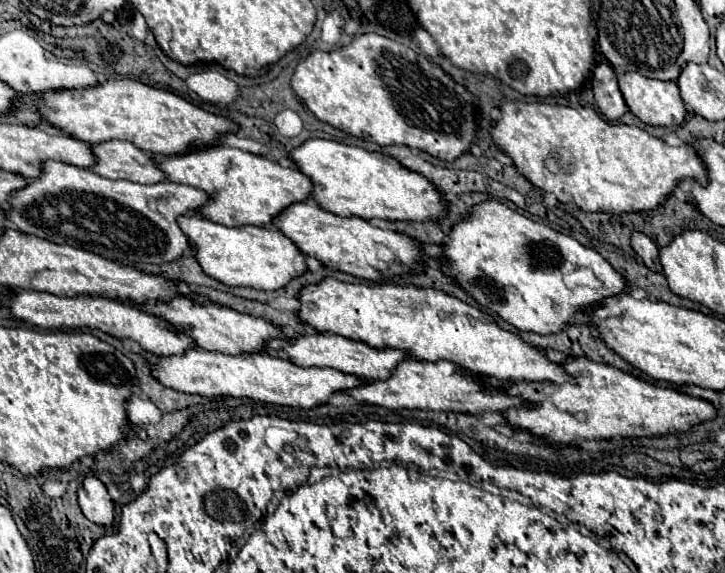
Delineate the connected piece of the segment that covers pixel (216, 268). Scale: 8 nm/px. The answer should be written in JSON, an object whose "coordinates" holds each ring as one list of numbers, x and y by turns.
{"coordinates":[[199,213,183,215,177,221,195,247,203,271,225,285,275,291,283,289,293,277,307,273,307,255,303,255,303,251,299,251,299,247,277,227,225,227,203,219]]}

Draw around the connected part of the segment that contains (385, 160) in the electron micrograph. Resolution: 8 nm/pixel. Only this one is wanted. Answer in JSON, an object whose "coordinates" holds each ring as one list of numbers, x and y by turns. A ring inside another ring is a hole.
{"coordinates":[[309,139,293,149,291,159,313,181,313,199,339,217,387,219,387,221,437,221,447,215,447,203,439,189,421,173,409,171,397,159,349,147,327,139]]}

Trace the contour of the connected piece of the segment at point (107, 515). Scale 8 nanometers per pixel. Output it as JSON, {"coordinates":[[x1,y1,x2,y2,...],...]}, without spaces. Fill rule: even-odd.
{"coordinates":[[87,477,83,485,77,491,79,495,79,505,83,515,101,525,101,527,111,527,115,521,115,505,113,499,107,491,107,487,97,479,97,477]]}

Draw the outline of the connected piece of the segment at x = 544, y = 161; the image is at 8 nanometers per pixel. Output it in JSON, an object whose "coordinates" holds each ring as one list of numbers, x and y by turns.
{"coordinates":[[503,101,499,105,501,117,491,127,493,141,501,151,511,157,513,167,541,191,553,193,561,203,575,203,583,211,605,211,605,213,629,213,629,211,651,211,661,205,667,195,685,177,693,177,705,183,705,169,691,145,671,147,647,131,623,125,607,123,597,115,593,107,585,107,585,115,577,109,549,103,521,103]]}

